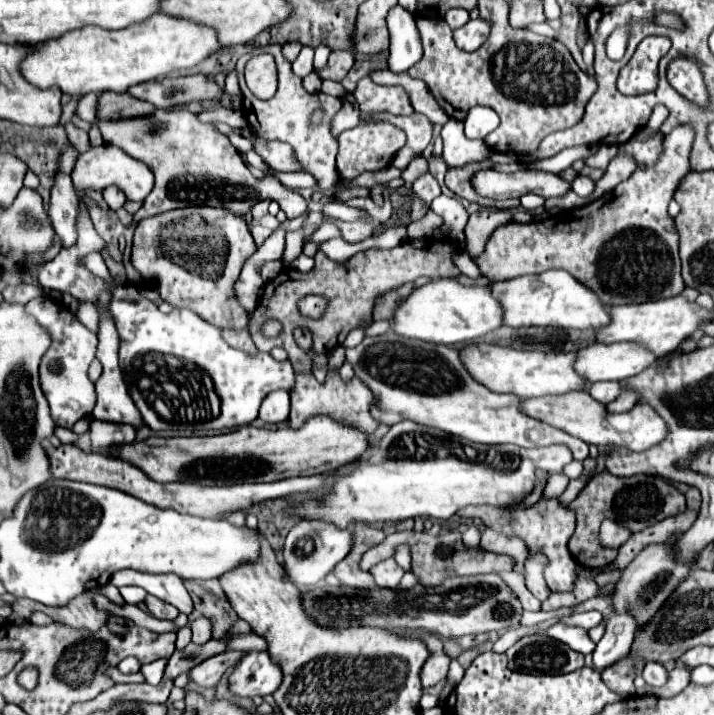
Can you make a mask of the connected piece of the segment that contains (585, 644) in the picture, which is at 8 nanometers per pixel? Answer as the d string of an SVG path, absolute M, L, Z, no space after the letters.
M553 625L547 629L547 635L557 639L557 641L563 641L565 645L569 645L571 649L579 651L579 653L591 653L591 649L595 649L595 643L589 639L587 631L585 629L579 629L579 627L567 627L567 625Z

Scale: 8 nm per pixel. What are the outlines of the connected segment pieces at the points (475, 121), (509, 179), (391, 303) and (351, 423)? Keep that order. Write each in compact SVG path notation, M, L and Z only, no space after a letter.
M473 107L465 119L465 137L467 139L485 139L499 125L499 115L489 107Z
M483 169L471 177L471 185L481 197L491 197L491 199L523 197L525 193L535 193L547 199L547 197L565 195L571 189L571 185L563 181L559 175L543 171L497 173L493 169Z
M405 283L393 291L387 291L383 295L379 295L375 299L375 305L373 305L373 319L379 321L379 319L389 319L391 313L395 311L395 307L403 301L403 297L407 297L407 293L413 291L413 283Z
M297 373L295 389L291 391L289 425L293 429L299 429L303 425L303 421L307 421L313 415L327 415L333 421L339 421L339 423L343 423L347 427L359 429L359 431L363 431L363 433L369 435L379 425L371 417L371 413L369 413L371 401L373 401L373 393L357 377L353 377L353 381L349 381L349 383L345 383L337 373L329 373L327 379L325 379L325 383L319 383L313 375L301 375L301 373Z

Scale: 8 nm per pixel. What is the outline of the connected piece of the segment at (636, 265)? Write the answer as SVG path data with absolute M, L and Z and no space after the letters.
M677 125L663 143L663 157L659 165L651 169L635 169L629 179L621 181L613 191L605 193L597 201L563 211L559 217L547 217L533 223L507 223L497 227L485 243L485 251L479 257L473 257L475 265L479 267L481 275L489 281L499 279L513 279L519 275L533 275L543 273L549 269L563 269L571 273L579 283L589 287L603 305L627 305L627 303L643 303L643 301L657 301L681 295L685 289L681 279L681 263L677 251L677 229L675 221L667 213L667 205L673 199L673 193L679 181L691 171L689 155L695 141L695 129L691 125Z

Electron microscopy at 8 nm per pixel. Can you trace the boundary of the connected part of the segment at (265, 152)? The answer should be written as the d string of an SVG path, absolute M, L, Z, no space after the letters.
M243 129L243 137L249 137L255 141L255 151L263 157L265 163L269 163L269 167L273 167L275 171L301 171L299 161L293 155L291 145L281 143L281 141L259 141L259 137L255 137L249 129Z

